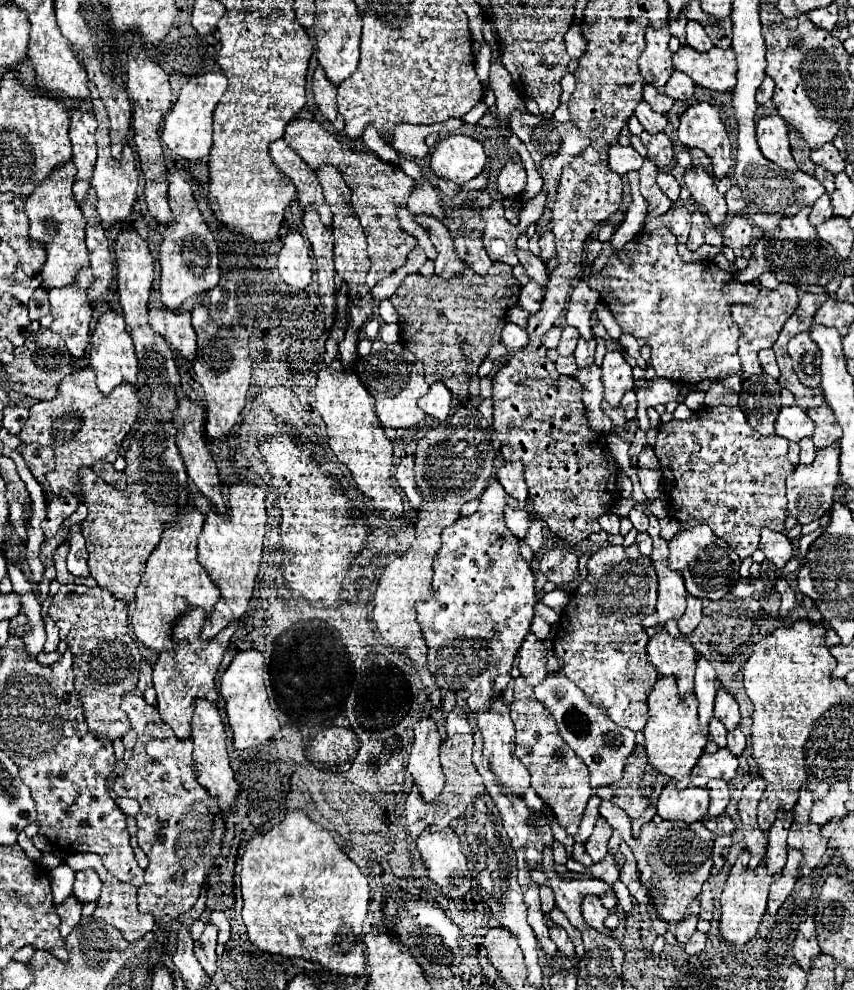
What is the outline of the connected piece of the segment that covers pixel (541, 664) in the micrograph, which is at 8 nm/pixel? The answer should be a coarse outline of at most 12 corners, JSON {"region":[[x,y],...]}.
{"region":[[532,632],[520,646],[518,668],[530,686],[546,672],[546,646]]}

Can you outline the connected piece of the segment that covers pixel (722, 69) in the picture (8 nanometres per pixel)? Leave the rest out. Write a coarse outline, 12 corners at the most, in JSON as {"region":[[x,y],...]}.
{"region":[[682,46],[676,70],[702,88],[734,90],[738,66],[732,48],[696,52]]}

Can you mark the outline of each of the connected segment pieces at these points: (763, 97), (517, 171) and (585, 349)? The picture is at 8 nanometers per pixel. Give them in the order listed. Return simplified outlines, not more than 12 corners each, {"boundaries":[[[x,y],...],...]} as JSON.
{"boundaries":[[[770,76],[758,88],[756,102],[766,104],[774,94],[774,80]],[[506,164],[496,178],[504,198],[518,196],[526,186],[522,164]],[[578,340],[574,350],[578,368],[594,362],[596,340]]]}

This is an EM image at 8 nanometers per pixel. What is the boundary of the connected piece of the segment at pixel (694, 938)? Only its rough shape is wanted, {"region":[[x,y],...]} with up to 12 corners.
{"region":[[694,932],[684,944],[686,954],[700,954],[706,946],[706,934]]}

